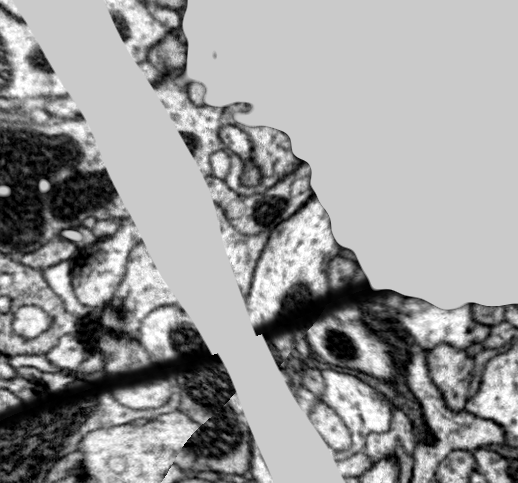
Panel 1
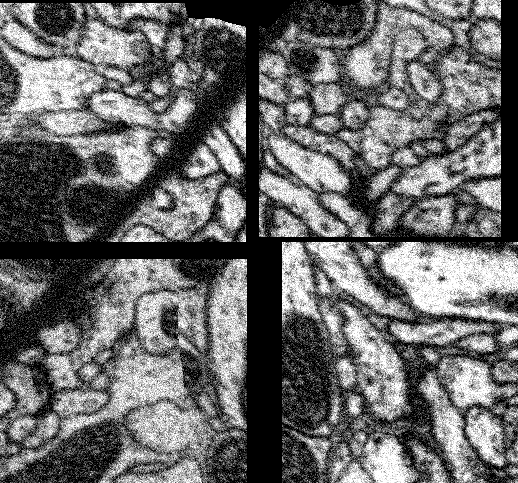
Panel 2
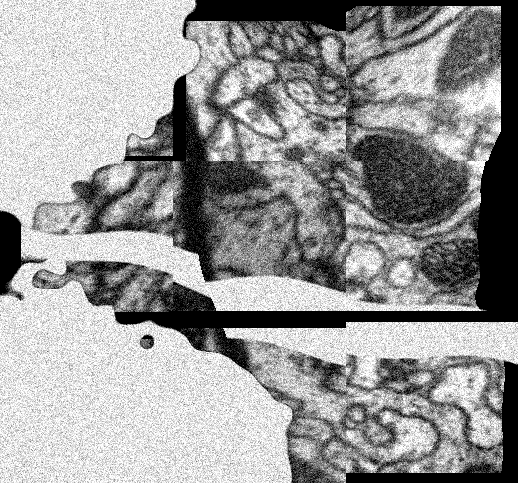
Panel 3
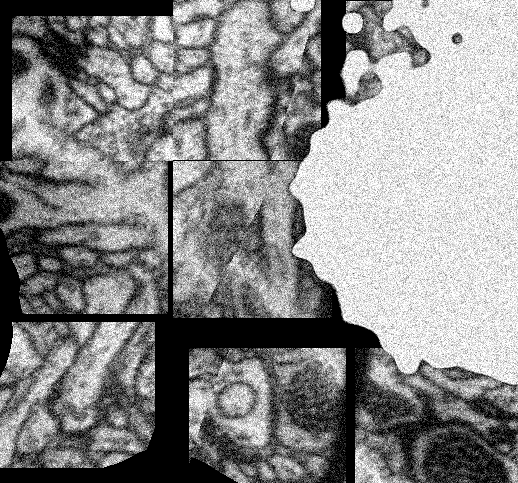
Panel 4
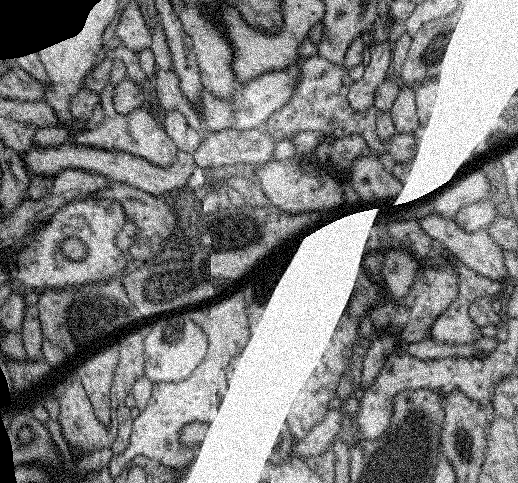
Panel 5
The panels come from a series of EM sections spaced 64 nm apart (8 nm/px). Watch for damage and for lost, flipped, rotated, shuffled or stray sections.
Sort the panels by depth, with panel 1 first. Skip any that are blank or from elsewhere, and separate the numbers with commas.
1, 2, 3, 4, 5

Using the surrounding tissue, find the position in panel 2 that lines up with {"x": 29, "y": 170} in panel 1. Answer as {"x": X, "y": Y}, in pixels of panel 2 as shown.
{"x": 31, "y": 174}

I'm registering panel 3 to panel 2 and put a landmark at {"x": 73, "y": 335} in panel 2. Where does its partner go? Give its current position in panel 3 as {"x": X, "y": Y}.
{"x": 321, "y": 380}

